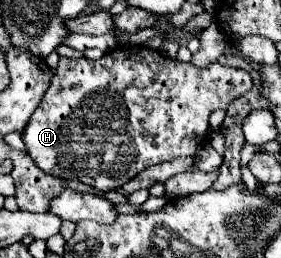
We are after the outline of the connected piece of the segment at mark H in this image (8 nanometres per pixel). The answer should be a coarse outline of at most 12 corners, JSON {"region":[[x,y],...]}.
{"region":[[143,45],[59,57],[23,131],[49,175],[117,189],[193,157],[243,69]]}

